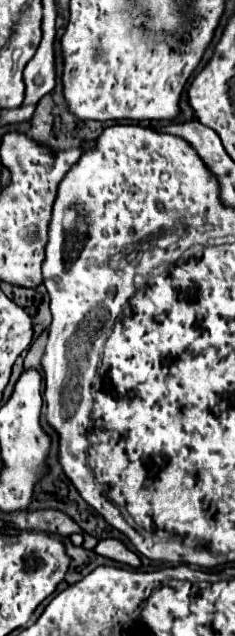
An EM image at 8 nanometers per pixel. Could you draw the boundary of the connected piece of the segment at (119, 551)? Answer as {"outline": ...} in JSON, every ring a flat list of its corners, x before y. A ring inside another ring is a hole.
{"outline":[[114,538,100,540,94,550,96,550,100,556,106,556,106,558,110,558,110,560,128,564,128,566,132,566,132,568,138,568,138,566,140,566,138,554,134,554,132,550,128,550,120,540,114,540]]}

